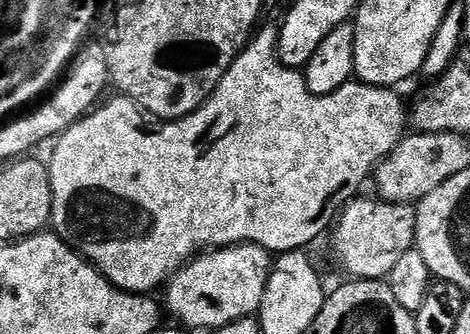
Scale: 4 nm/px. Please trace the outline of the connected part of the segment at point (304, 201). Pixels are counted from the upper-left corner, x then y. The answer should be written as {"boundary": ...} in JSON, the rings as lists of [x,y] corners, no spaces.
{"boundary":[[[262,29],[245,45],[244,52],[228,68],[227,75],[222,78],[208,102],[201,109],[195,109],[190,116],[182,117],[179,121],[153,119],[131,97],[116,95],[109,105],[101,104],[75,121],[55,142],[56,150],[53,151],[52,161],[48,165],[48,173],[52,176],[51,224],[55,232],[83,253],[119,289],[124,289],[127,293],[151,294],[156,291],[152,289],[158,288],[160,284],[161,288],[189,261],[217,247],[251,243],[262,246],[273,255],[307,250],[311,241],[318,240],[324,232],[325,236],[333,228],[344,206],[361,192],[360,184],[367,177],[369,180],[375,174],[376,166],[385,161],[404,140],[404,128],[409,128],[410,113],[406,105],[404,109],[404,101],[396,94],[399,92],[395,88],[349,83],[330,95],[314,95],[305,74],[301,70],[288,68],[278,56],[277,30]]]}

